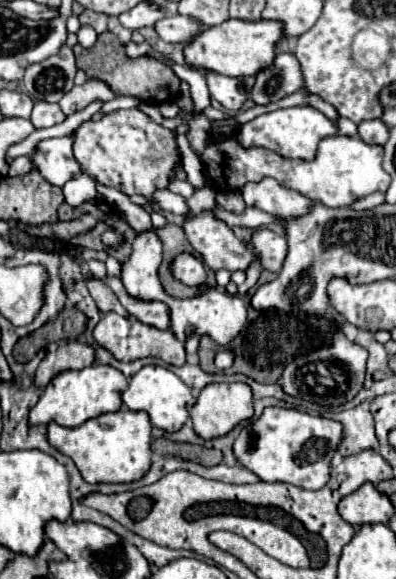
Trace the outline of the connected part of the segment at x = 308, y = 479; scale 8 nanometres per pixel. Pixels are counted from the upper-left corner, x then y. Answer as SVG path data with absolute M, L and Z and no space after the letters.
M269 406L245 430L239 432L233 452L235 458L265 482L287 482L307 490L323 488L331 478L331 458L341 442L343 424L311 416L297 408Z

